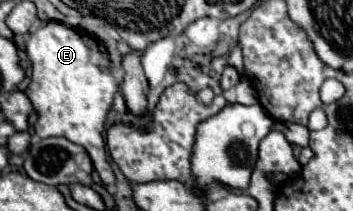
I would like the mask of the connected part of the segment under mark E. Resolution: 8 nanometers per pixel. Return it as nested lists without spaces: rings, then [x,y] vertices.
[[[48,21],[38,27],[26,41],[26,53],[32,61],[32,81],[26,89],[38,121],[34,125],[38,137],[66,137],[82,145],[92,157],[104,187],[114,187],[116,177],[106,159],[104,131],[106,117],[118,91],[118,81],[112,75],[112,63],[100,51],[98,41],[86,31],[76,31],[60,21]]]

